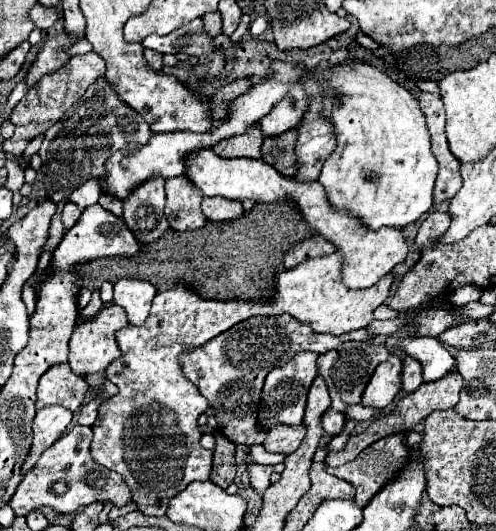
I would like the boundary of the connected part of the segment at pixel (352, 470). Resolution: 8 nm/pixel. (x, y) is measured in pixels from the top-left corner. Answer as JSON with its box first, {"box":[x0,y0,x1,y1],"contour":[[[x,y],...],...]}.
{"box":[325,434,407,508],"contour":[[[405,434],[385,436],[385,438],[377,440],[375,444],[367,446],[355,460],[351,460],[351,462],[347,462],[347,464],[343,464],[343,466],[337,466],[337,468],[331,468],[331,466],[325,464],[325,470],[327,470],[329,474],[333,474],[333,476],[337,476],[337,478],[343,478],[343,480],[347,480],[349,484],[355,486],[355,490],[357,490],[357,492],[355,492],[355,504],[357,504],[359,508],[363,508],[363,506],[369,502],[369,498],[371,498],[373,494],[377,494],[377,490],[381,490],[381,486],[383,486],[385,482],[389,482],[389,478],[393,478],[393,476],[401,470],[401,466],[405,464],[407,446],[405,446],[405,442],[403,442],[403,436],[405,436]]]}

